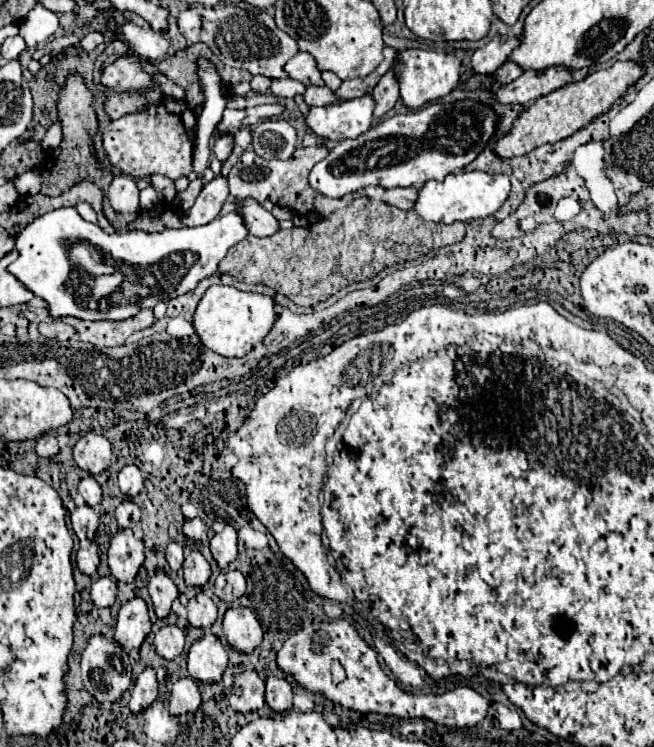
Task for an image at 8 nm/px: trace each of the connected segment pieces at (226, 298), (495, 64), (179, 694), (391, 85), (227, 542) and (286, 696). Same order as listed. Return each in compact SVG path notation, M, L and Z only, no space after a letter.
M210 286L194 312L194 328L204 346L224 358L240 358L248 354L274 326L276 312L270 296L240 292L234 286Z
M496 36L492 38L486 46L476 50L470 58L472 68L476 74L492 74L496 68L500 68L510 52L520 44L518 38L508 38L508 36Z
M180 678L170 692L170 714L180 716L196 712L200 706L200 690L192 678Z
M386 72L380 78L380 82L376 84L376 88L372 90L372 98L376 102L376 106L374 106L374 118L382 118L388 110L394 108L394 104L400 98L400 92L398 92L396 76L392 72Z
M226 526L222 532L218 532L212 540L210 540L210 550L212 556L218 564L220 570L228 568L230 562L234 562L234 558L238 556L238 546L236 546L236 532L232 526Z
M268 676L266 678L266 704L274 712L288 712L292 710L292 686L284 678Z

